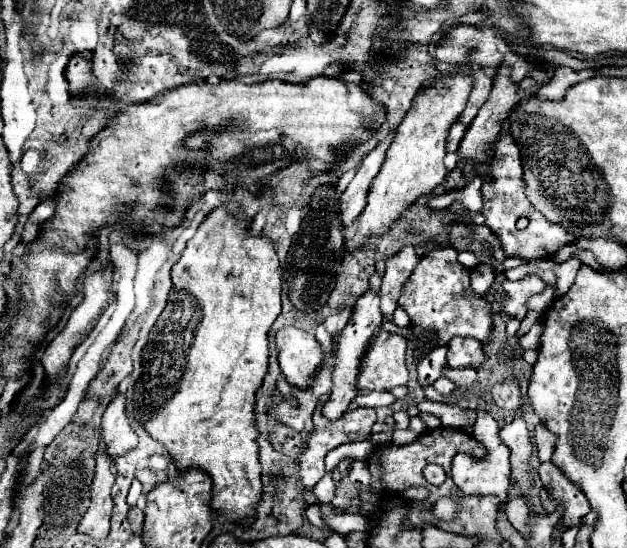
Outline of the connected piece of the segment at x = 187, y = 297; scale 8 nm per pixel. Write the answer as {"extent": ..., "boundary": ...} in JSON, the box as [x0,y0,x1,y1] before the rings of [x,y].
{"extent":[131,207,281,527],"boundary":[[[217,207],[201,221],[195,235],[187,241],[179,261],[171,269],[173,287],[171,287],[171,293],[169,293],[169,301],[167,301],[165,309],[161,311],[157,323],[153,325],[147,345],[143,347],[143,353],[141,353],[143,371],[141,371],[141,377],[135,381],[135,393],[133,393],[133,399],[131,399],[133,417],[137,421],[141,421],[143,429],[167,449],[169,457],[175,463],[175,469],[177,471],[201,469],[201,471],[209,473],[211,481],[213,481],[211,509],[215,513],[221,513],[227,521],[241,523],[243,527],[253,525],[255,515],[257,515],[257,503],[261,499],[261,463],[259,463],[259,445],[257,445],[259,431],[257,431],[257,423],[255,423],[255,415],[253,415],[253,403],[255,403],[257,387],[261,387],[263,377],[267,373],[267,359],[269,359],[267,333],[269,333],[271,325],[275,323],[277,315],[281,313],[281,267],[279,267],[277,253],[275,253],[271,241],[267,241],[263,235],[253,237],[247,227],[249,227],[247,221],[231,217],[225,207]]]}

